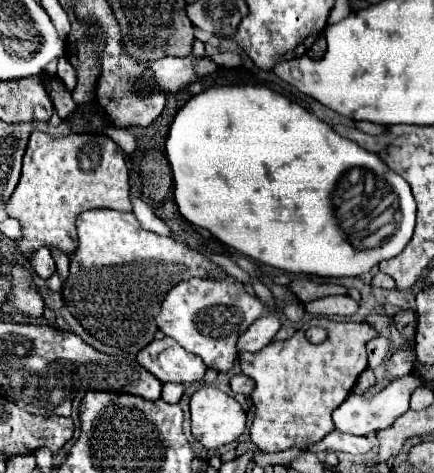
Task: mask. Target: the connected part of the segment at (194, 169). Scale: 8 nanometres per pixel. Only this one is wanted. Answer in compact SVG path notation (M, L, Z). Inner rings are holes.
M216 86L190 98L174 116L166 138L166 156L174 176L174 200L188 222L206 228L226 246L290 274L360 276L378 262L400 254L414 234L417 206L404 178L390 170L376 154L342 138L312 112L266 86ZM352 168L366 168L374 176L385 176L402 204L402 219L396 232L378 248L354 250L336 222L332 192L338 180Z

